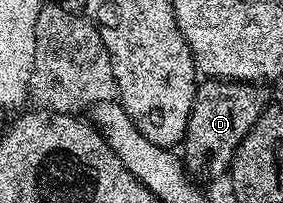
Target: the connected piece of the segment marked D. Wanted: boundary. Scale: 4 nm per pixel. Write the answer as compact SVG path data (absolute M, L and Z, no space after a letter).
M206 79L199 84L186 136L182 138L180 146L180 156L191 177L199 182L210 181L229 170L236 155L236 147L240 147L244 135L252 131L252 123L256 123L256 119L260 119L260 115L266 110L266 89L265 84L249 81Z

